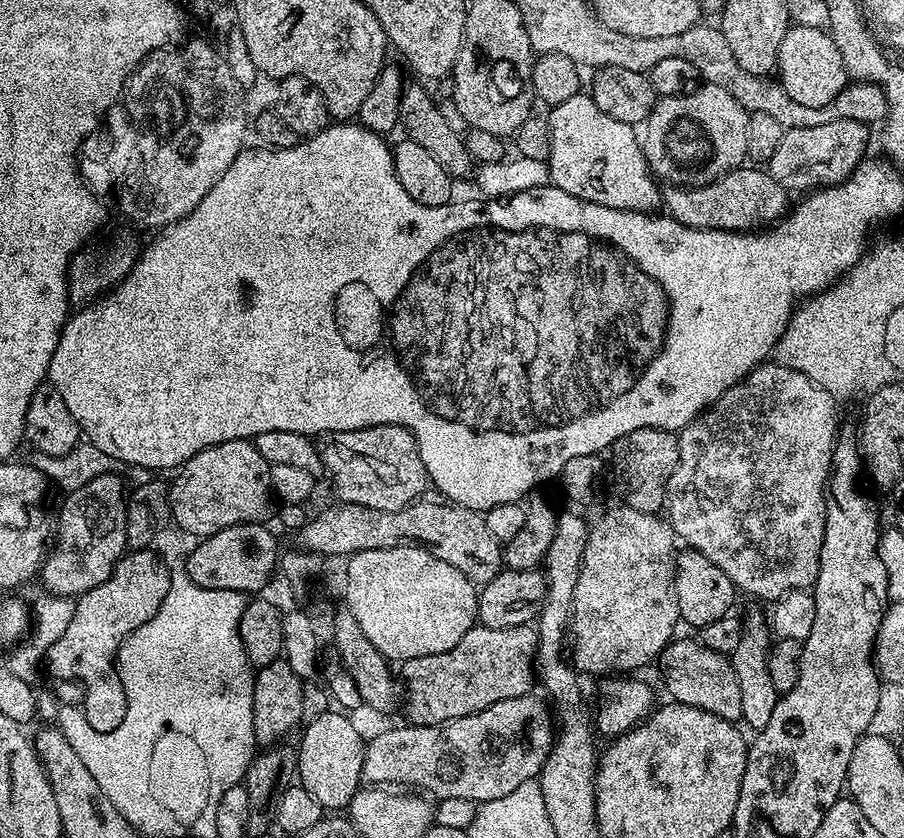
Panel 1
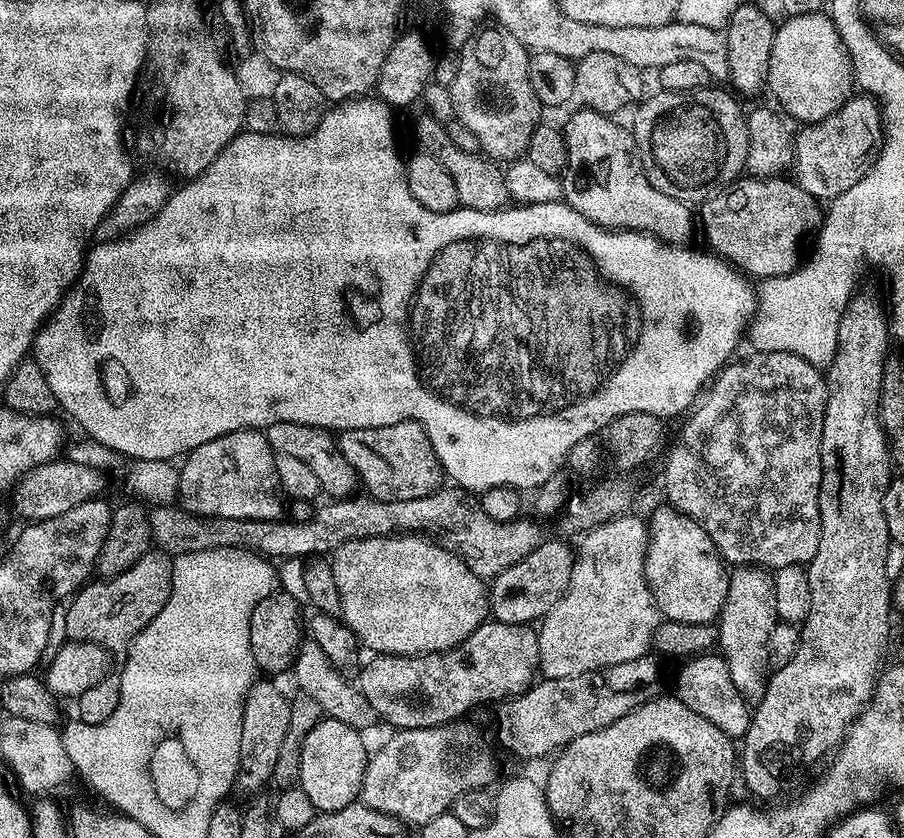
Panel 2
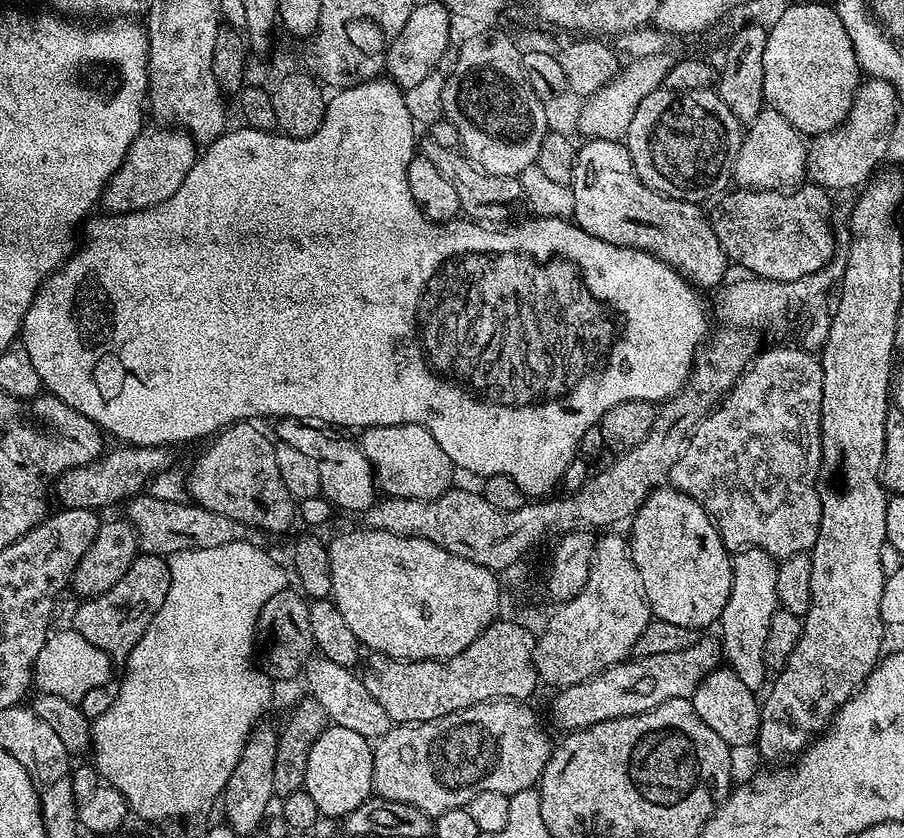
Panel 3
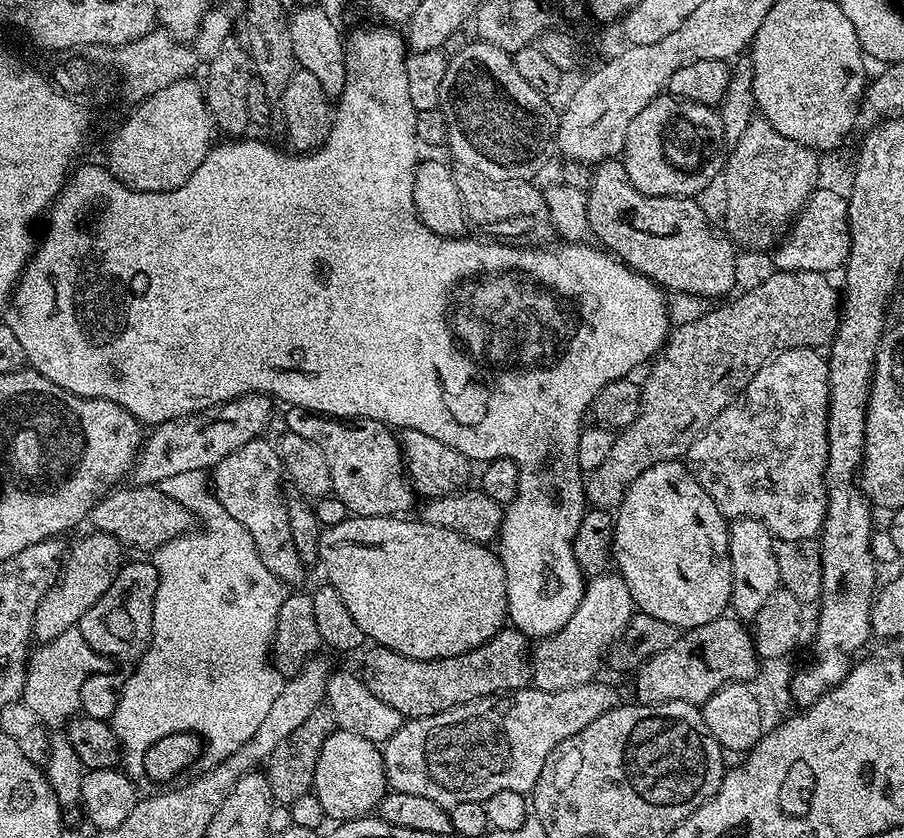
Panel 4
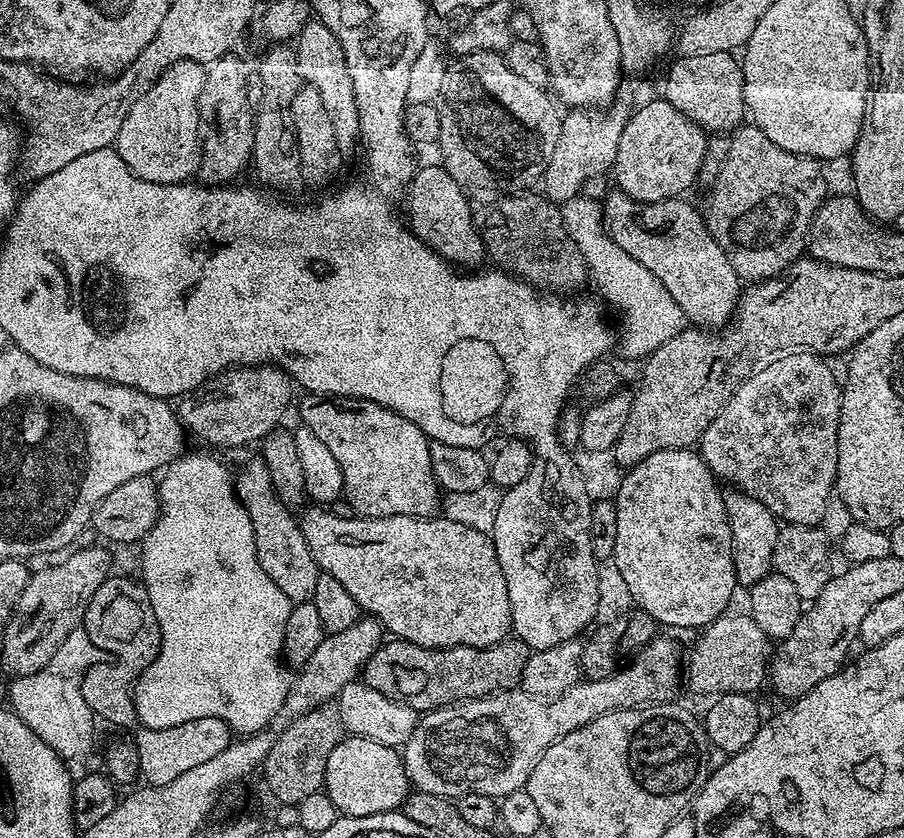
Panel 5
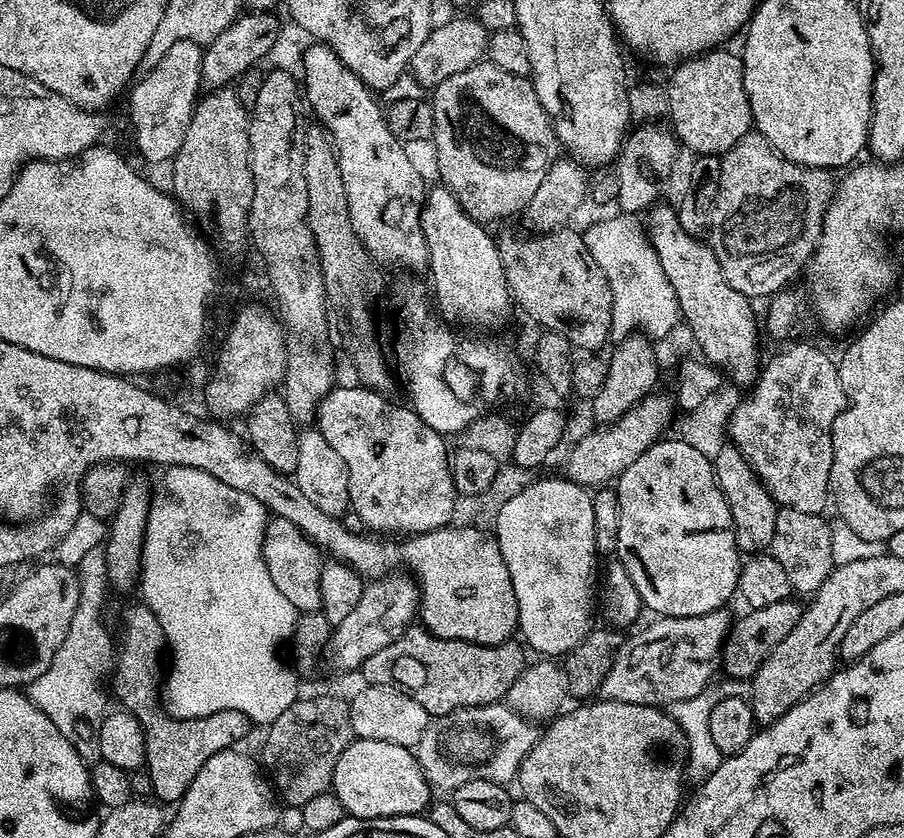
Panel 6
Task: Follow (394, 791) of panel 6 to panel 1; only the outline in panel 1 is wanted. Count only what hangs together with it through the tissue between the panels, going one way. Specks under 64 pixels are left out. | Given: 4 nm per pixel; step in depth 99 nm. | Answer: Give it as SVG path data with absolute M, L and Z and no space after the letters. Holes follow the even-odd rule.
M329 710L323 712L318 718L307 721L304 737L298 745L298 780L303 784L314 798L325 810L344 810L348 803L354 798L354 794L359 792L364 780L364 745L365 737L360 737L360 732L347 720L345 713L340 710Z

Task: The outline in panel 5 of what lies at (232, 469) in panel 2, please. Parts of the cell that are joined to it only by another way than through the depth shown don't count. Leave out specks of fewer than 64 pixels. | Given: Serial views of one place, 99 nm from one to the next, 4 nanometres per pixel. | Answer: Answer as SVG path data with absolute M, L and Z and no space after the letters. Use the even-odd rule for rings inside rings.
M256 458L240 473L235 473L234 491L246 514L250 514L250 522L254 526L256 557L262 570L266 570L266 578L270 578L270 582L274 582L274 586L278 586L278 590L282 590L288 600L311 601L314 586L318 586L320 567L314 562L314 554L310 554L310 546L306 546L306 538L302 538L300 521L293 509L285 506L278 498L270 482L270 470L266 470L263 459Z

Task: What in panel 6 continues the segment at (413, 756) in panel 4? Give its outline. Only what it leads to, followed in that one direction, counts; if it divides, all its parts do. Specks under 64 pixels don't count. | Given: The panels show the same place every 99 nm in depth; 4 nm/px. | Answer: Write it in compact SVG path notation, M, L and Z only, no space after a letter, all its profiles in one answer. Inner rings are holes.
M721 610L686 618L661 616L641 632L633 631L633 636L621 643L599 695L605 700L631 704L671 706L702 694L702 690L713 683L712 675L718 672L717 661L732 630L733 617L726 613ZM507 703L483 704L477 708L459 708L450 714L429 719L422 738L415 746L416 761L420 763L422 774L433 789L440 788L445 794L455 792L458 786L475 780L485 780L495 784L507 785L508 780L515 781L520 771L520 764L536 745L538 728L533 721L513 712Z

